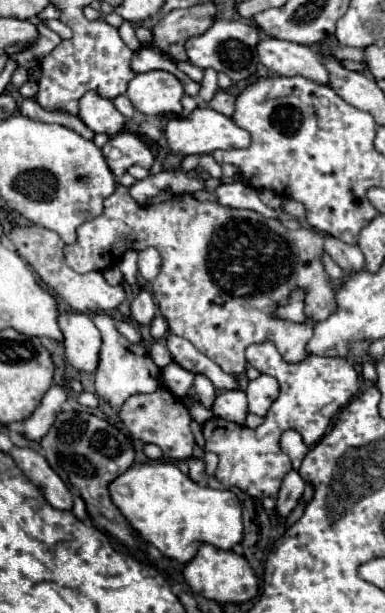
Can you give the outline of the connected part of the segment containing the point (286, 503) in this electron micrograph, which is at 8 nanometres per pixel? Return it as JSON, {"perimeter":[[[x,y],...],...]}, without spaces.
{"perimeter":[[[291,471],[285,475],[285,481],[283,481],[279,497],[277,497],[277,507],[275,507],[277,517],[287,517],[293,511],[293,507],[297,505],[299,497],[303,493],[303,487],[305,487],[305,481],[301,479],[301,475],[297,471]]]}

